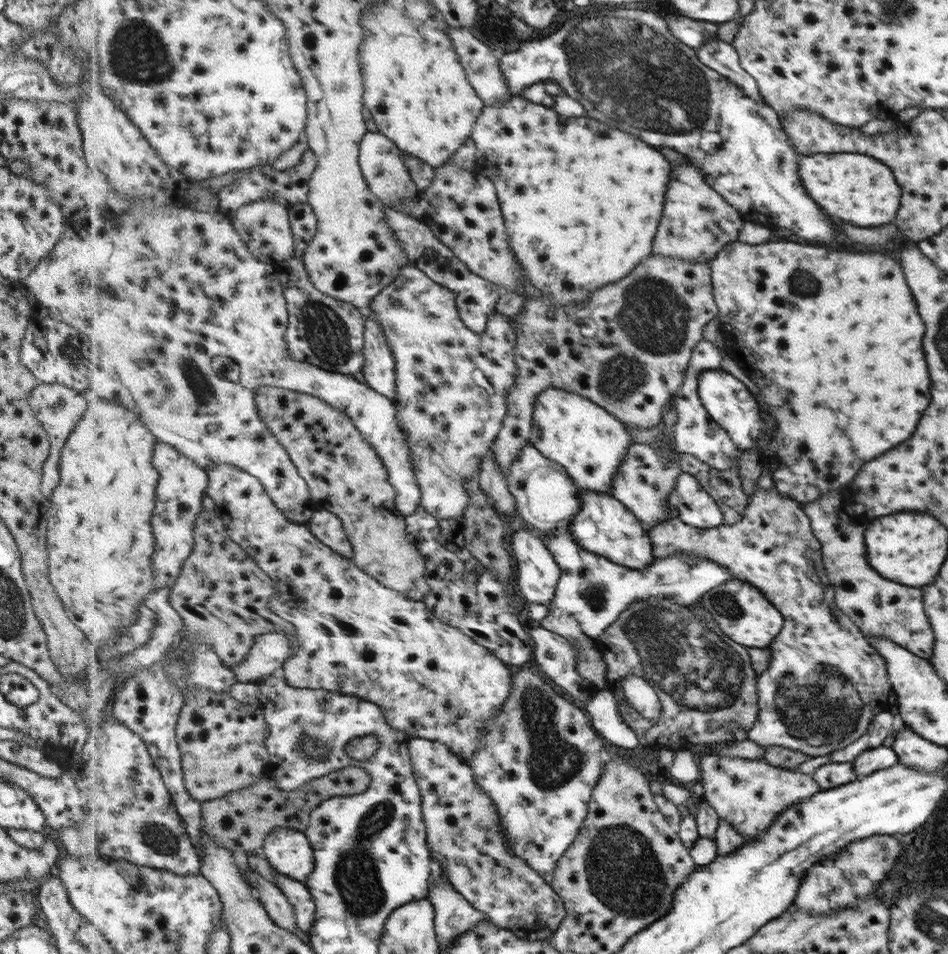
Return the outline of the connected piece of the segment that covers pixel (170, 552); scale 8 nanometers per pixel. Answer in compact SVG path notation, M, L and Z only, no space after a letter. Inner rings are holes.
M157 442L153 464L160 472L157 486L157 505L152 518L156 536L156 554L153 555L153 574L157 589L174 587L189 556L196 547L196 520L203 512L203 498L208 493L210 476L207 470L177 451L177 448Z

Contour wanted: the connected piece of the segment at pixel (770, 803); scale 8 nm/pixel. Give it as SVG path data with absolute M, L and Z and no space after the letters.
M710 754L699 759L699 763L701 780L707 788L703 794L704 800L715 807L722 821L730 822L749 841L766 831L784 808L821 791L809 774L780 769L763 760Z

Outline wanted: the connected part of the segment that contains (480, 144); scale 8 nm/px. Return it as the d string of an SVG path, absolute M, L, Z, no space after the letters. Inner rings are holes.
M512 95L512 98L506 102L496 102L493 106L486 106L480 118L477 119L472 132L472 139L476 142L477 147L477 171L481 175L489 177L496 184L512 249L516 252L518 261L524 266L524 273L526 274L524 287L533 283L537 288L540 288L544 292L546 300L549 300L549 307L551 307L551 302L553 307L564 307L585 302L590 294L595 293L598 288L624 279L637 268L643 259L647 259L653 254L655 234L657 234L662 222L661 218L664 216L665 194L669 190L669 180L672 180L673 166L651 144L639 140L633 134L607 128L604 121L593 117L563 116L552 108L530 102L522 95Z

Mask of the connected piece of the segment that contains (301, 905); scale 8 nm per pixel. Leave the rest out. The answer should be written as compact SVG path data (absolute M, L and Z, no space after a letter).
M274 869L274 875L276 884L288 896L289 903L293 905L299 929L309 934L311 927L315 924L316 905L307 884L280 873L277 869Z

